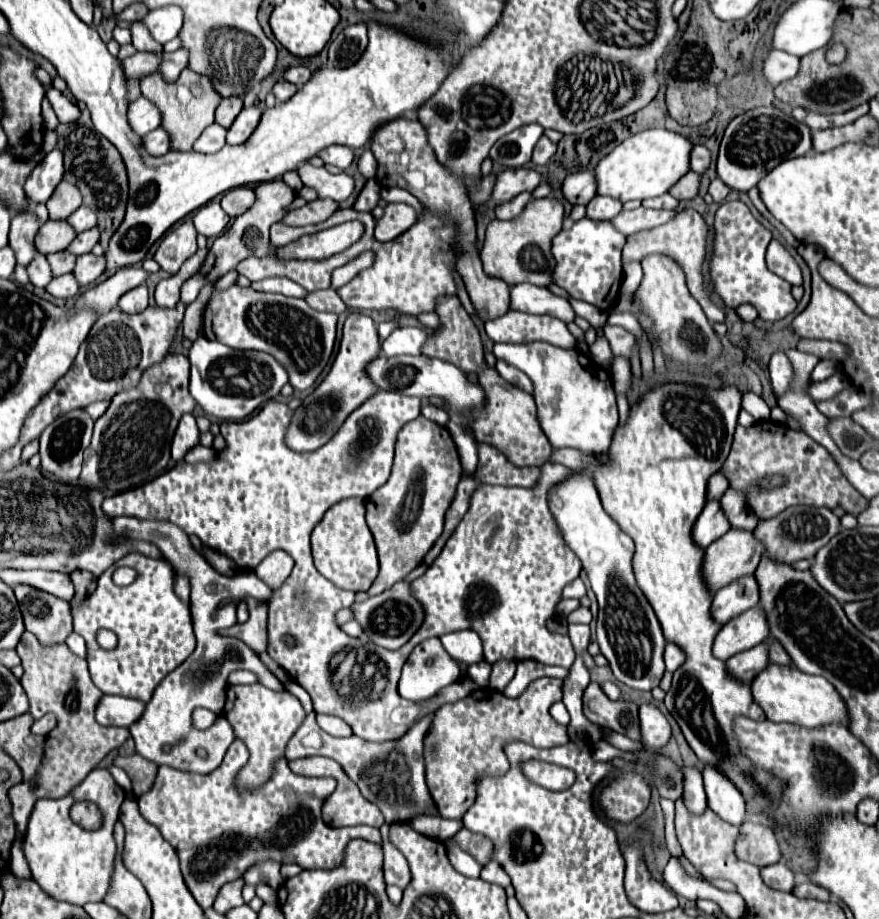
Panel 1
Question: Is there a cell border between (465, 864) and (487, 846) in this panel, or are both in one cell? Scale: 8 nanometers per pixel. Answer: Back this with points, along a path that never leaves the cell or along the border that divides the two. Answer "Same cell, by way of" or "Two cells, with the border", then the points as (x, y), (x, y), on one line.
Two cells, with the border (452, 838), (461, 846), (463, 851), (474, 857), (475, 861), (482, 868)

